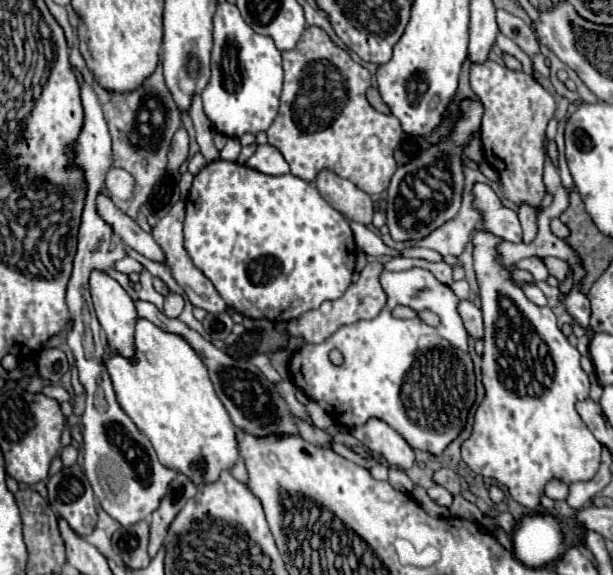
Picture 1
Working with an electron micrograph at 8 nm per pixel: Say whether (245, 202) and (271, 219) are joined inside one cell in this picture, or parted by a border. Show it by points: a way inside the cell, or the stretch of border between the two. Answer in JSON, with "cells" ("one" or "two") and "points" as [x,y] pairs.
{"cells":"one","points":[[254,205]]}

